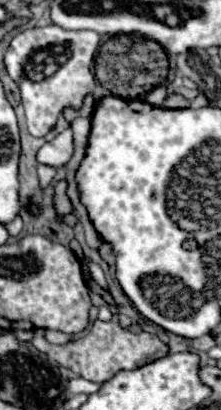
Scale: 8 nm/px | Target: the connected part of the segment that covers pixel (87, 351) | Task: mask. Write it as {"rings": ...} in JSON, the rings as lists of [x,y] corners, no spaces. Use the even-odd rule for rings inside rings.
{"rings":[[[96,320],[90,328],[90,332],[84,336],[84,338],[78,338],[78,340],[72,340],[64,346],[56,346],[56,344],[50,344],[46,338],[44,338],[44,330],[42,328],[36,328],[32,330],[32,340],[30,344],[46,354],[50,360],[58,362],[60,366],[72,370],[74,374],[86,378],[86,380],[92,380],[92,382],[106,382],[108,378],[112,378],[112,374],[120,372],[120,370],[134,370],[136,366],[144,366],[148,362],[154,362],[156,358],[162,358],[164,354],[168,354],[168,346],[156,336],[156,334],[148,334],[148,332],[140,332],[140,334],[132,334],[128,330],[124,330],[120,324],[116,322],[102,322],[102,320]]]}

